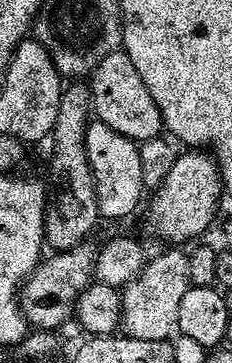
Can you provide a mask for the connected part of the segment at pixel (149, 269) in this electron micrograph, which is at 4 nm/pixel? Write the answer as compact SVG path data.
M169 246L169 249L167 249L166 252L159 253L154 260L152 257L152 259L146 263L145 269L141 271L140 275L130 282L130 284L125 285L123 289L123 328L128 335L139 338L140 340L169 340L170 337L177 332L177 323L179 322L179 302L183 302L183 298L191 286L189 283L189 257L184 251L180 252L177 248L180 247Z

